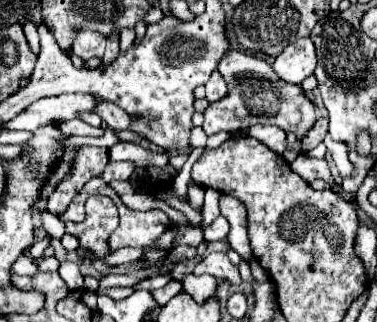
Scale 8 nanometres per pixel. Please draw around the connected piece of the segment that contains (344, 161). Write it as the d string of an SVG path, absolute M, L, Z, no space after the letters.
M328 133L323 142L326 145L329 154L331 154L331 158L333 158L333 162L335 162L335 166L337 166L339 174L341 174L343 178L347 178L355 168L353 168L353 164L351 164L349 158L347 158L346 145L340 142L335 142Z

